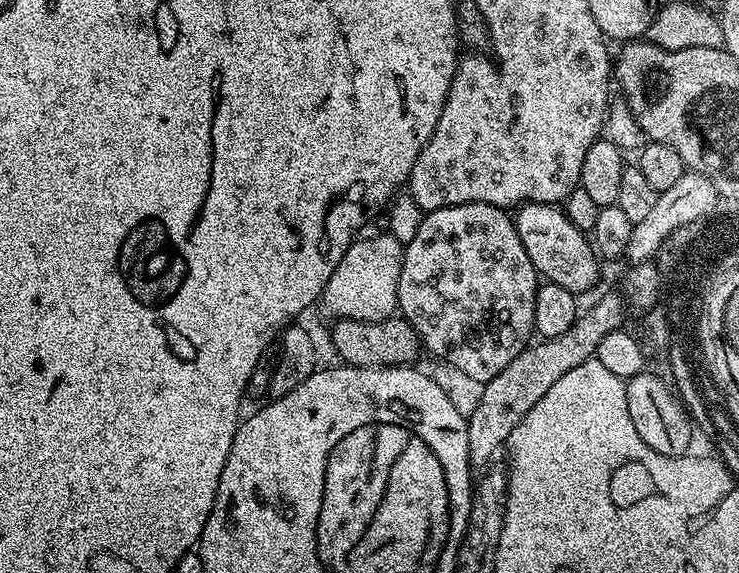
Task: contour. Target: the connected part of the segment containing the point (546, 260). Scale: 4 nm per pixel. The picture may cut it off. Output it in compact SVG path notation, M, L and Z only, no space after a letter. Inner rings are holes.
M524 204L515 211L513 224L537 273L545 281L577 294L597 284L600 262L595 249L585 233L569 221L563 209L551 204Z

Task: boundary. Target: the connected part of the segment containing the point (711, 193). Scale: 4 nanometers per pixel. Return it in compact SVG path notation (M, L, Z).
M685 170L682 178L678 178L678 183L670 186L670 190L659 193L654 202L650 215L642 218L632 226L630 242L626 253L627 259L632 262L648 262L653 259L652 255L667 242L668 239L675 237L680 227L688 223L694 223L699 219L706 219L717 211L716 200L718 193L714 182L710 182L708 176L703 176L691 170Z

